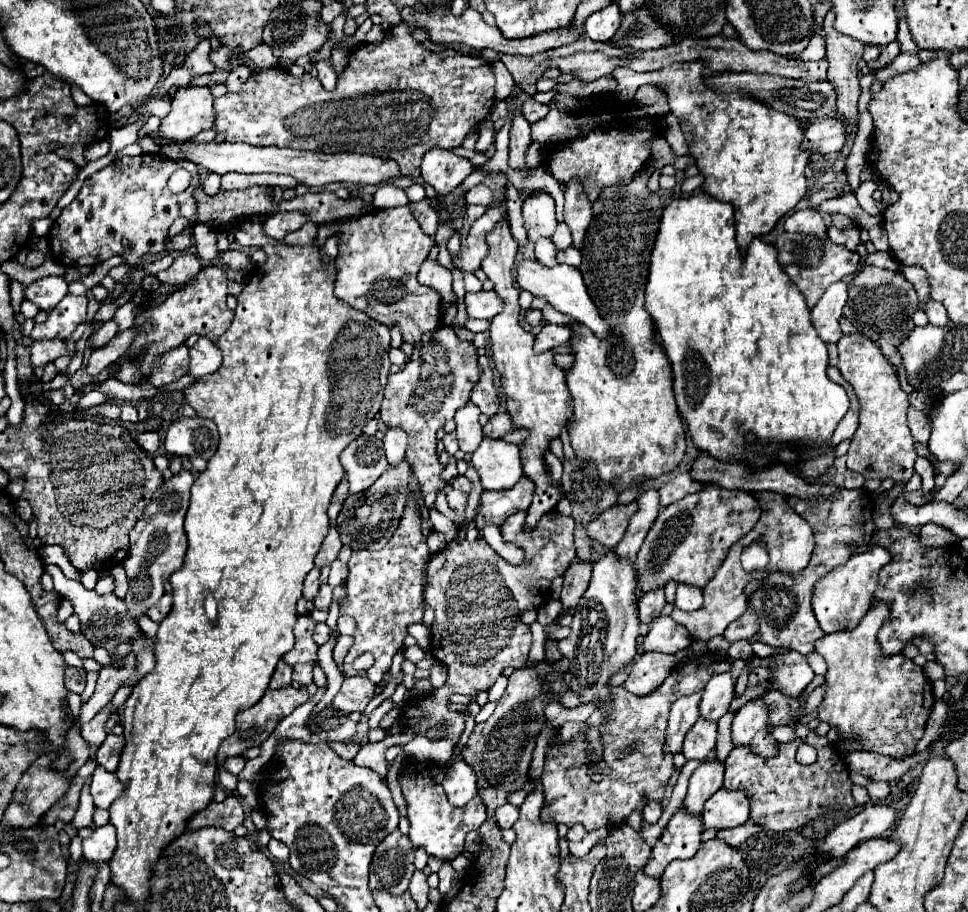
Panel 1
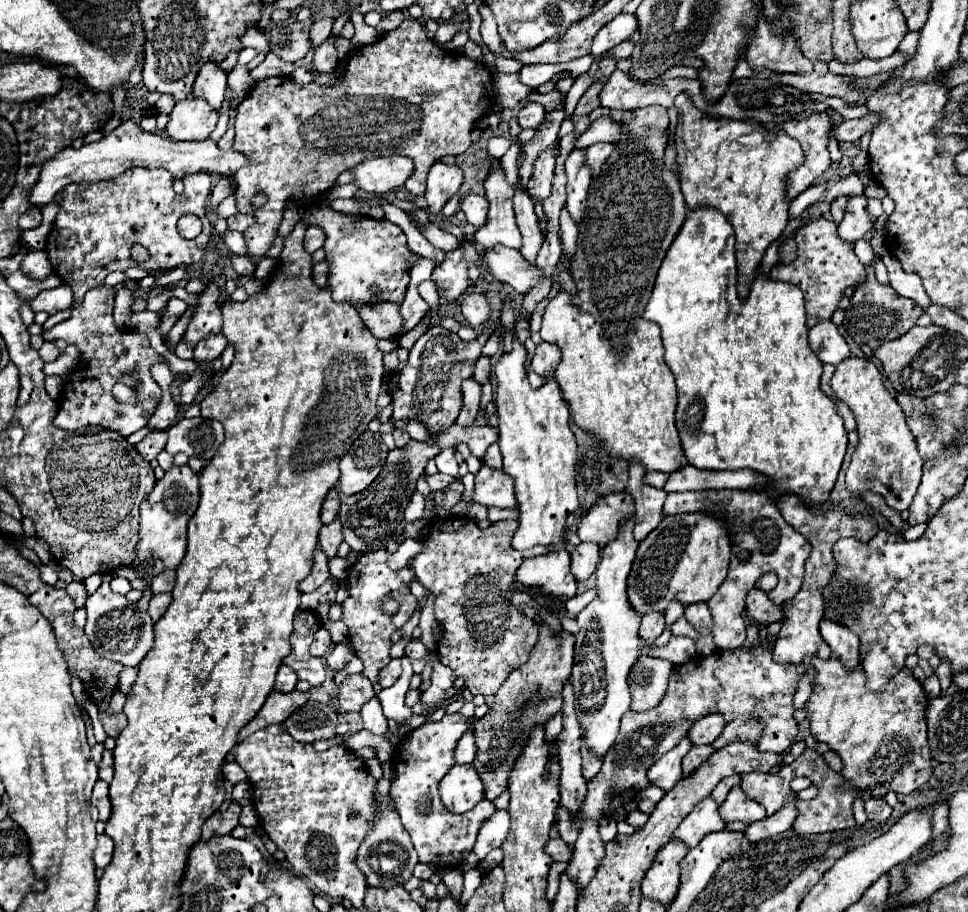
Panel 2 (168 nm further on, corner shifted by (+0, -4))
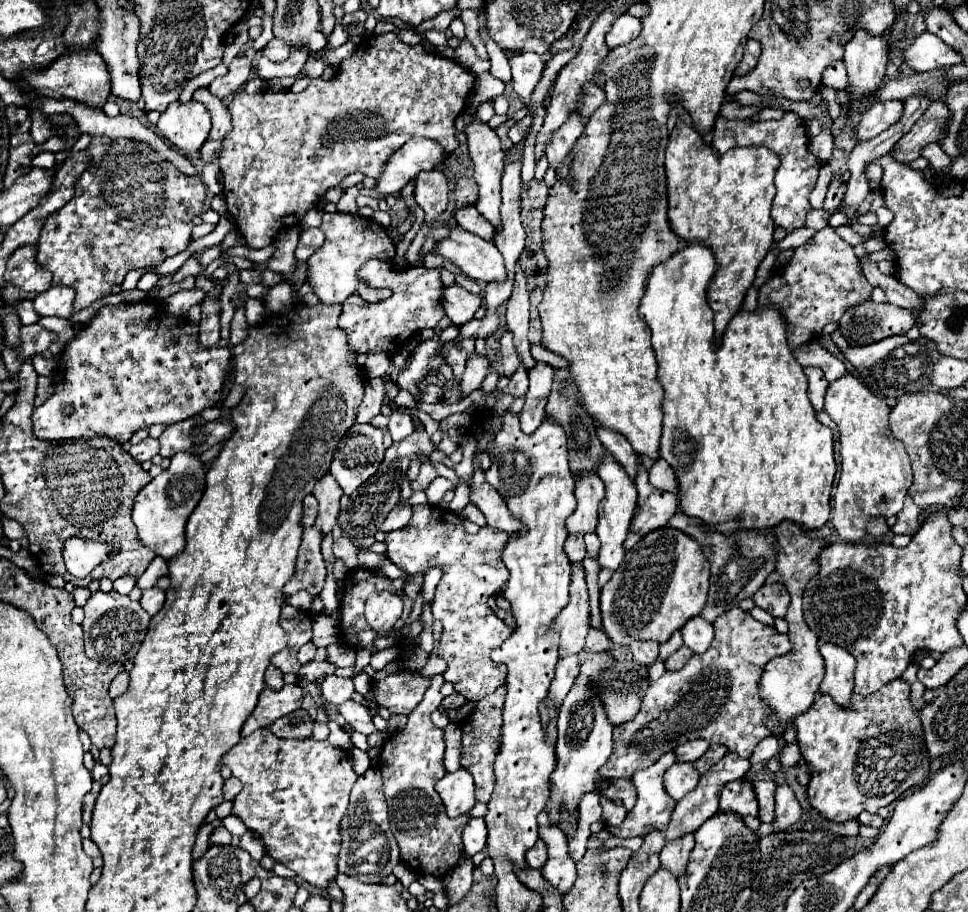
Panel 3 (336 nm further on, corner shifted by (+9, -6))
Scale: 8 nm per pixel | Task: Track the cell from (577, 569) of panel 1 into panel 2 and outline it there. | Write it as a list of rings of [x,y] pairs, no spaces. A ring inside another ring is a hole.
[[[581,542],[571,548],[571,574],[577,582],[587,582],[599,564],[599,546]]]

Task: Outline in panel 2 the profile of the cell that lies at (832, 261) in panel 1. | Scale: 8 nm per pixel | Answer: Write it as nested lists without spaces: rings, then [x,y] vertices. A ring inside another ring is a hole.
[[[825,218],[805,222],[799,230],[795,230],[793,240],[797,242],[799,256],[789,266],[773,266],[769,276],[775,280],[791,282],[803,290],[805,308],[807,308],[807,326],[817,324],[837,310],[837,300],[851,284],[861,284],[865,280],[865,266],[853,252],[851,244],[837,240],[837,224]]]

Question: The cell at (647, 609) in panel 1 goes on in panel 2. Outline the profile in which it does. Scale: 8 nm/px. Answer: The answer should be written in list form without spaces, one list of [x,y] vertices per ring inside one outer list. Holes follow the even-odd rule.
[[[649,612],[643,616],[643,622],[641,622],[641,628],[639,628],[639,634],[643,636],[645,642],[653,642],[665,628],[665,618],[661,612]]]

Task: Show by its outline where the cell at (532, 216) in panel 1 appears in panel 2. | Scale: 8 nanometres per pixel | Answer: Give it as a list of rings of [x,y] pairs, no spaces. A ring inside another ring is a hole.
[[[555,144],[549,148],[549,152],[543,152],[539,160],[535,162],[533,176],[527,184],[527,192],[535,202],[543,202],[545,198],[551,196],[553,190],[553,170],[555,170],[555,154],[553,154]]]

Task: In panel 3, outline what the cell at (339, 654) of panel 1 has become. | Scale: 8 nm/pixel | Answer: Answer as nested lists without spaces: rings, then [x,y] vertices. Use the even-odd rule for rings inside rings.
[[[312,660],[308,664],[302,664],[302,668],[298,672],[298,682],[316,682],[328,674],[334,674],[334,670],[336,670],[336,666],[326,660],[322,660],[322,662]]]

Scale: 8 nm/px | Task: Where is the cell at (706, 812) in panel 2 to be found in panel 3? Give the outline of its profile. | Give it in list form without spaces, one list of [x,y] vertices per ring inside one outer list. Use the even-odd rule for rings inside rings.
[[[688,834],[680,840],[670,842],[662,852],[660,852],[660,864],[674,874],[674,878],[680,878],[686,872],[688,866],[688,858],[694,846],[694,836]]]

